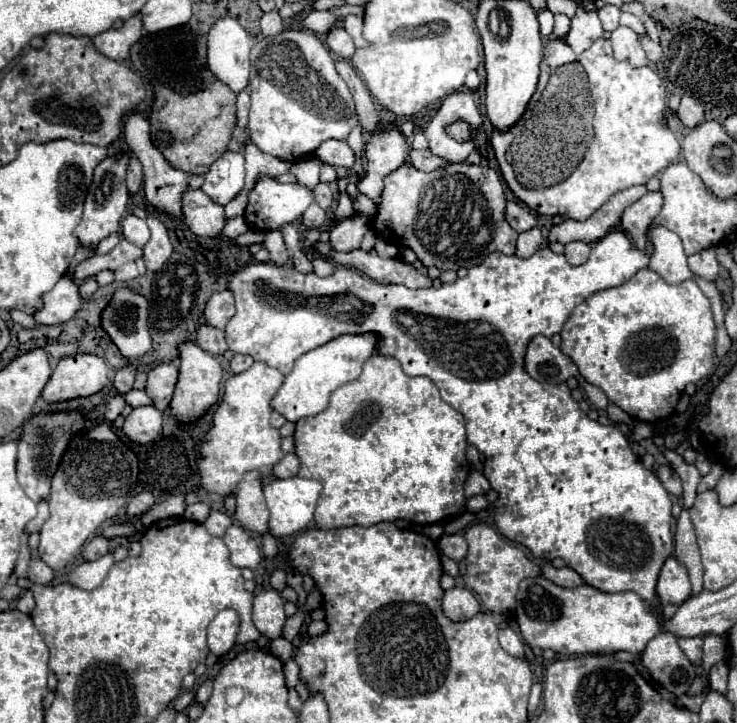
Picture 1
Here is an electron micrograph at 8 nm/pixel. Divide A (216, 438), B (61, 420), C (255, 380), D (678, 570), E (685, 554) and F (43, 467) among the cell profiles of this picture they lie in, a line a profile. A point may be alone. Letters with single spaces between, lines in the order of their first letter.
A C
B F
D
E

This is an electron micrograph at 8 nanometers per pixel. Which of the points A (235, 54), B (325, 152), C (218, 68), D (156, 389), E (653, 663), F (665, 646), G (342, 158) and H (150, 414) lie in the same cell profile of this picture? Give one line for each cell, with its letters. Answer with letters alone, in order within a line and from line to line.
A C
B G
D
E F
H

